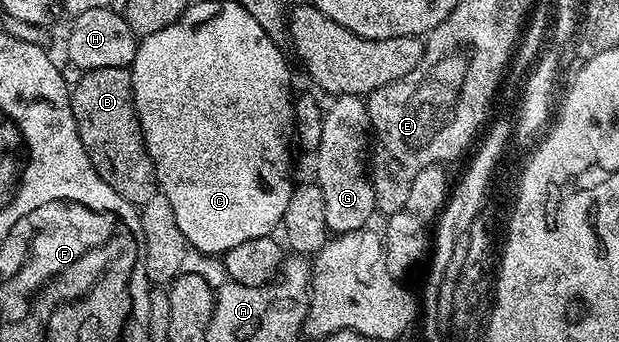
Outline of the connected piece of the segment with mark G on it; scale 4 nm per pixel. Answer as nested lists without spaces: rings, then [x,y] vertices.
[[[339,95],[333,100],[331,107],[325,108],[322,120],[324,133],[320,136],[320,145],[316,152],[314,167],[318,170],[316,182],[320,193],[324,193],[324,217],[326,226],[331,232],[343,235],[352,229],[360,229],[375,218],[374,190],[368,174],[368,136],[371,134],[370,118],[366,112],[366,101],[361,95]]]

